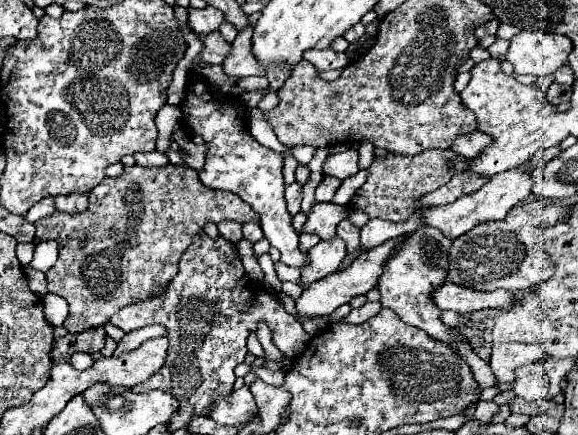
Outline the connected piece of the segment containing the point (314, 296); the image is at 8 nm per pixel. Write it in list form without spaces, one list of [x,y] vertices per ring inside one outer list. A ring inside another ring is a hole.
[[[401,237],[391,239],[391,241],[383,243],[383,245],[379,245],[379,247],[371,249],[371,251],[367,251],[365,255],[361,255],[359,259],[355,259],[345,271],[337,271],[337,273],[333,273],[333,275],[321,279],[321,281],[309,285],[309,287],[301,293],[299,303],[297,303],[297,313],[299,313],[299,317],[301,317],[301,319],[305,319],[305,317],[317,317],[317,315],[327,317],[327,315],[331,315],[337,307],[341,307],[343,303],[349,303],[351,297],[355,297],[355,295],[365,295],[367,291],[375,289],[375,287],[377,287],[377,279],[381,277],[385,259],[393,253],[393,247],[397,247],[397,243],[401,243]]]

